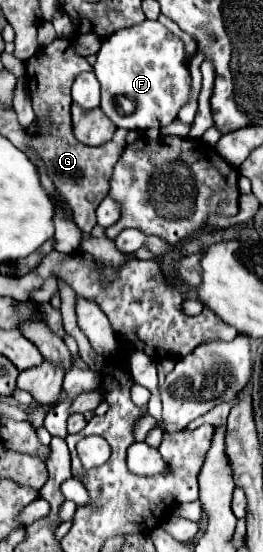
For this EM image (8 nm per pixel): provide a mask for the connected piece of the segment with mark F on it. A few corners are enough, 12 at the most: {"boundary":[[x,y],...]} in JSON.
{"boundary":[[156,20],[102,42],[102,112],[162,128],[190,96],[184,44]]}

